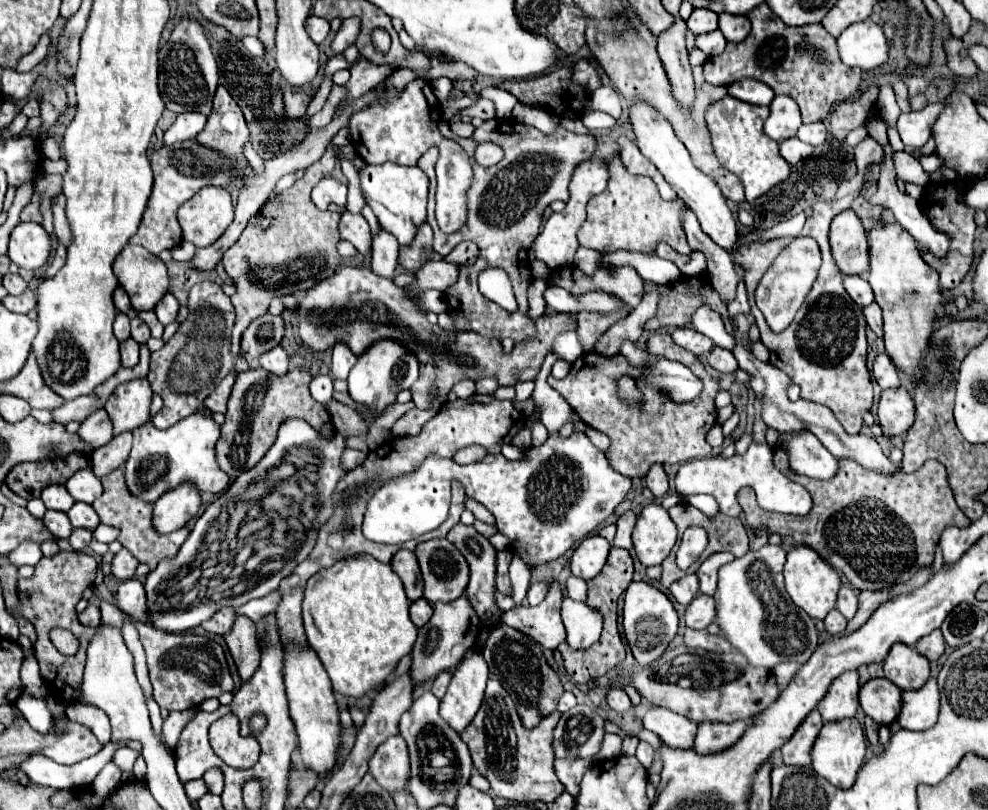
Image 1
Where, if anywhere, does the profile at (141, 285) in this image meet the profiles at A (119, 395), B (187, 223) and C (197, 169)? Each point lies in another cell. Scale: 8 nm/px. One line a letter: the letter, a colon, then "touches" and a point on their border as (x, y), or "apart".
A: apart
B: apart
C: touches (144, 248)

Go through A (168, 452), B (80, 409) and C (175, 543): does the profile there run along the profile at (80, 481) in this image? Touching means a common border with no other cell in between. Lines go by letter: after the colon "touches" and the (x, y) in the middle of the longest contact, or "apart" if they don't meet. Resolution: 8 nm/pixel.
A: apart
B: apart
C: touches (101, 492)

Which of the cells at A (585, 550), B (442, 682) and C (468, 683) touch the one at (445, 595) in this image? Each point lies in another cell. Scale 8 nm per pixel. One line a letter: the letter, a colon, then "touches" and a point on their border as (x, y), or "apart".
A: apart
B: apart
C: apart

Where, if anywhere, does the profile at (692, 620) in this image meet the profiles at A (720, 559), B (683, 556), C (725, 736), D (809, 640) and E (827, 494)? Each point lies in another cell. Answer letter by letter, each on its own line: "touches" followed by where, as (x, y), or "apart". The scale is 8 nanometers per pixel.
A: touches (706, 594)
B: apart
C: apart
D: touches (715, 608)
E: apart

